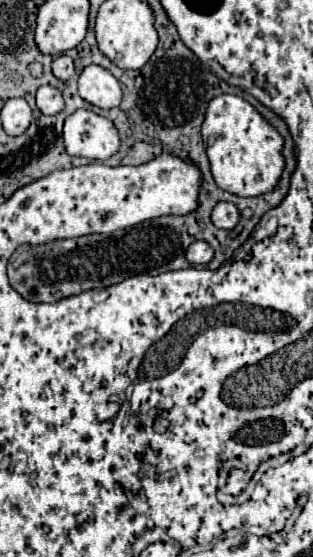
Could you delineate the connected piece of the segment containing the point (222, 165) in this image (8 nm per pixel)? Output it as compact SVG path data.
M221 94L207 106L203 140L217 186L237 196L261 196L273 192L285 170L283 136L241 96Z

